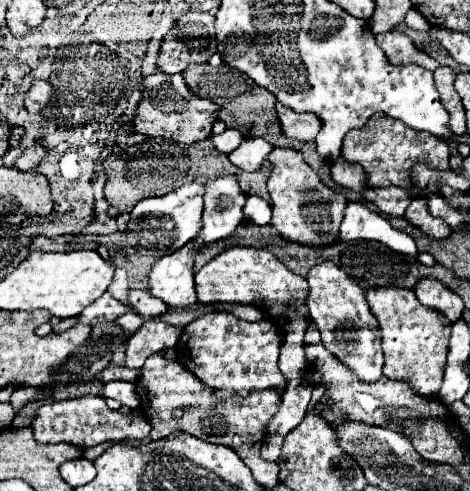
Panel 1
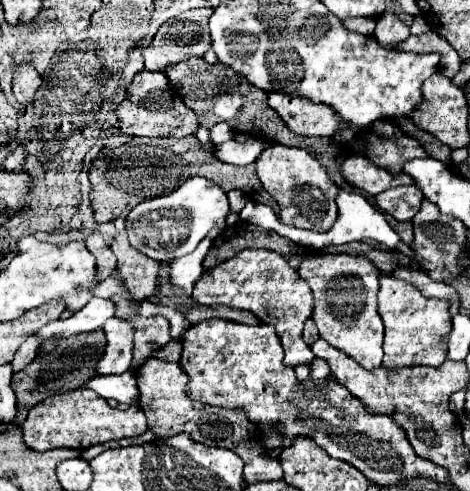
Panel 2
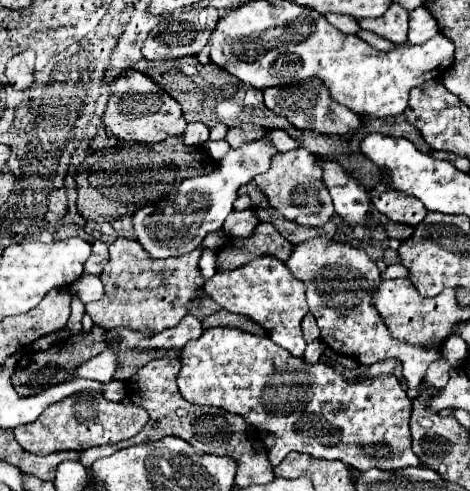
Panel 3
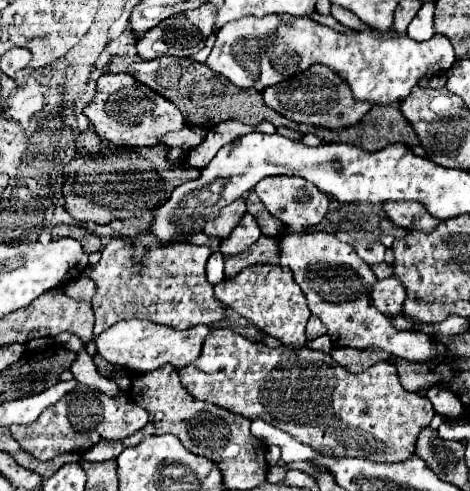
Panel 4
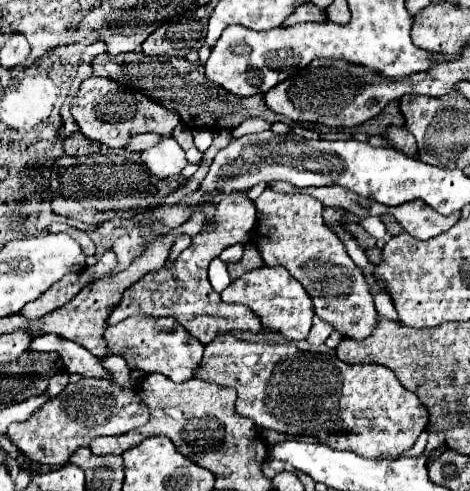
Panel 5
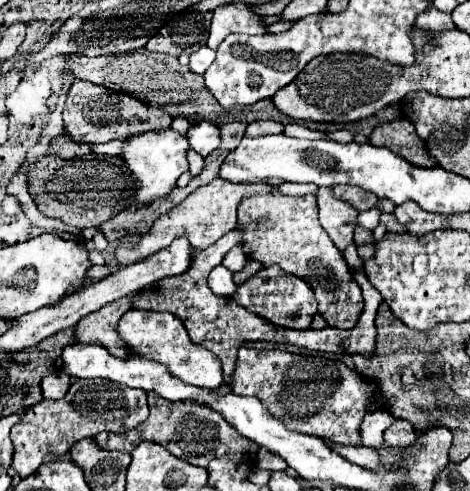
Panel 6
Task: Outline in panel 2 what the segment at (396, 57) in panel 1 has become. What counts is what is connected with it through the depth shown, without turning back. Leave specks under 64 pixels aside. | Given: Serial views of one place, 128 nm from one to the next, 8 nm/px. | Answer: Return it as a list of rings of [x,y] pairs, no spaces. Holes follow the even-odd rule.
[[[384,10],[378,18],[376,18],[376,30],[374,30],[374,38],[382,44],[382,46],[390,46],[390,44],[398,44],[402,40],[406,40],[410,36],[408,24],[394,14],[392,10]]]

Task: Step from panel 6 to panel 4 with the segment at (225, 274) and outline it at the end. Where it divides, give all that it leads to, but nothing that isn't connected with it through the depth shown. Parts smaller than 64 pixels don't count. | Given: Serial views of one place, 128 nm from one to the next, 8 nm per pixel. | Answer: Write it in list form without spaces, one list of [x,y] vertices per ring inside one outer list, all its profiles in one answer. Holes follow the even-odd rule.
[[[214,252],[214,254],[208,258],[206,276],[208,276],[208,282],[210,282],[210,284],[218,284],[218,282],[224,280],[224,256],[222,256],[220,252]]]

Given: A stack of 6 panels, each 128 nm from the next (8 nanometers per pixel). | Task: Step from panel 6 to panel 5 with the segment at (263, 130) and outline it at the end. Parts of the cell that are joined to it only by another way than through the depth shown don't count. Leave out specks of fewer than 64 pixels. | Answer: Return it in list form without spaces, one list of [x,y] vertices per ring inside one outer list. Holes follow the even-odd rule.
[[[252,118],[252,120],[246,120],[244,124],[240,124],[236,130],[234,130],[234,136],[240,138],[244,134],[254,134],[254,132],[262,132],[262,130],[268,130],[272,124],[262,120],[262,118]]]

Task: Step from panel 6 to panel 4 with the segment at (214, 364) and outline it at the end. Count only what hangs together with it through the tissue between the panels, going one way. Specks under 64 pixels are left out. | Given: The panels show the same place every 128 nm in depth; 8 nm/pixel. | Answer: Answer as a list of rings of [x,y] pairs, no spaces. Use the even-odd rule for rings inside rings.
[[[129,319],[117,322],[112,328],[102,332],[96,338],[96,348],[98,354],[110,364],[124,366],[136,374],[152,372],[164,364],[172,364],[176,370],[180,370],[200,356],[202,342],[208,332],[210,332],[208,326],[176,330],[170,326],[154,324],[150,320]]]

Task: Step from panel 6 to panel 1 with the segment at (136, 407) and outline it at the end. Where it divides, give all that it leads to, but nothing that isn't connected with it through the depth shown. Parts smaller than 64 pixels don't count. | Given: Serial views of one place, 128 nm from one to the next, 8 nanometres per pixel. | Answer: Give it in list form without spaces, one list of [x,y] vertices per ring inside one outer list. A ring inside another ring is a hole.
[[[86,394],[78,398],[68,398],[52,404],[44,404],[36,410],[36,416],[32,420],[32,432],[36,442],[40,444],[60,444],[68,442],[78,448],[90,448],[98,446],[106,440],[128,440],[128,438],[146,438],[150,434],[148,420],[134,416],[134,414],[122,414],[118,410],[110,410],[106,406],[106,400],[102,396]]]

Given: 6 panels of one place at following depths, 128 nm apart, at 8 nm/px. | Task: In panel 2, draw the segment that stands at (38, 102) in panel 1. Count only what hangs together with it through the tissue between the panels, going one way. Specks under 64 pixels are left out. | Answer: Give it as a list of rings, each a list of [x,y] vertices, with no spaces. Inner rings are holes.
[[[18,66],[12,76],[12,92],[18,102],[32,102],[34,92],[40,88],[42,76],[34,66]]]

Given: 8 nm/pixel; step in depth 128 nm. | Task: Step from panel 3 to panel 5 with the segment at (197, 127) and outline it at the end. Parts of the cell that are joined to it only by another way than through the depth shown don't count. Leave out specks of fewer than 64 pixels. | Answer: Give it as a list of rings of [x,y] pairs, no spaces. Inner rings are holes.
[[[136,134],[130,138],[130,142],[124,146],[126,150],[144,150],[144,148],[150,148],[156,140],[160,140],[160,136],[156,134]]]

